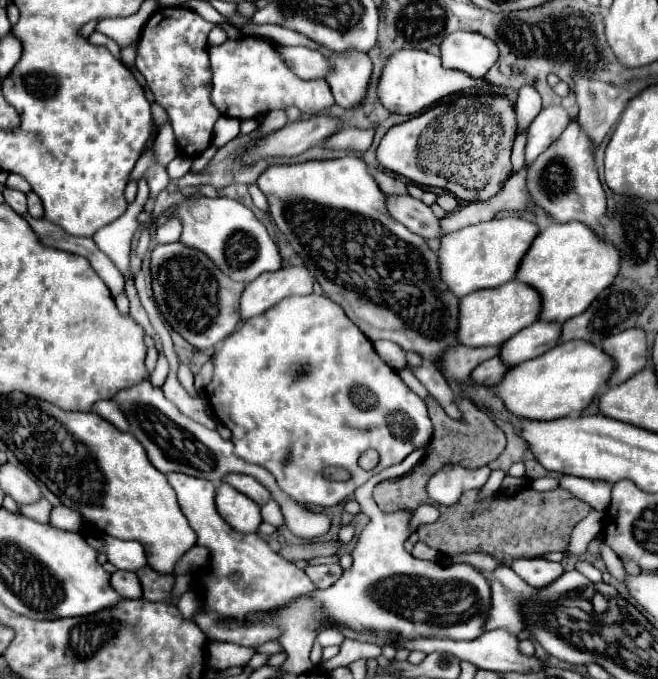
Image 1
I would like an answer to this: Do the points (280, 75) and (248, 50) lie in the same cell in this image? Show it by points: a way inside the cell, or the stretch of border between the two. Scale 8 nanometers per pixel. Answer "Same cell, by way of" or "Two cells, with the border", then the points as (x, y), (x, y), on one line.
Same cell, by way of (270, 76)

